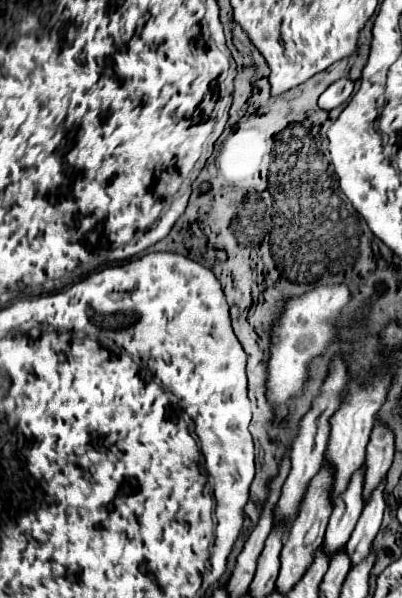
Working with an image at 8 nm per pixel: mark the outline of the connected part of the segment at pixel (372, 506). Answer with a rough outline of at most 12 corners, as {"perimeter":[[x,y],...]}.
{"perimeter":[[386,479],[368,495],[350,541],[352,563],[370,553],[386,509]]}

